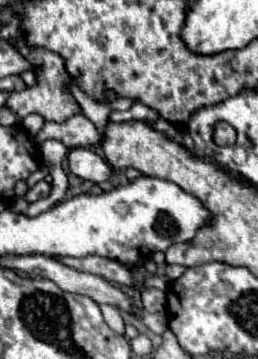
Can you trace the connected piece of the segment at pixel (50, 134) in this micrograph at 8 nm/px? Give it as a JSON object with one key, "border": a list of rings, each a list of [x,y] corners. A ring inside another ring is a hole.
{"border":[[[75,115],[65,123],[45,123],[35,137],[37,143],[47,139],[61,141],[67,149],[73,147],[97,147],[97,129],[85,115]]]}

